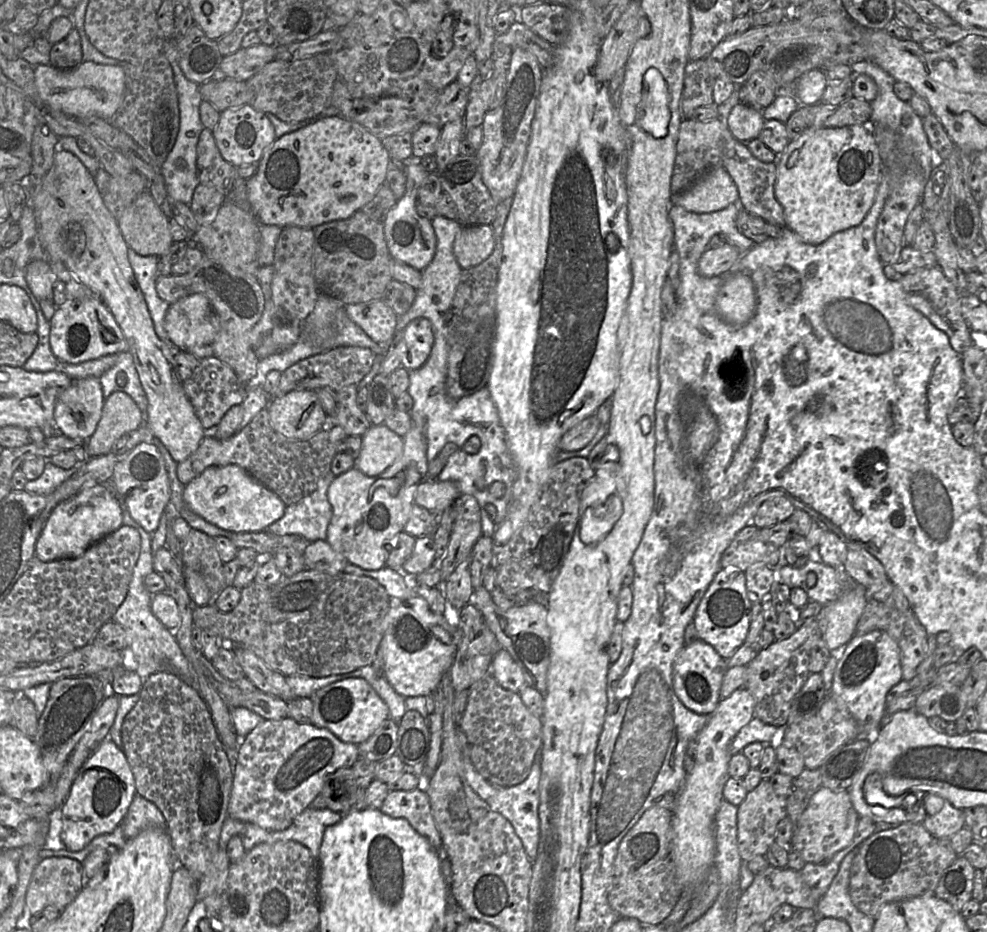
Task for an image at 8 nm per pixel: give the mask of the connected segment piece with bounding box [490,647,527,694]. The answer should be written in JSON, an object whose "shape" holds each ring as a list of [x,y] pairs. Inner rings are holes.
{"shape":[[[500,647],[491,661],[490,673],[504,689],[516,692],[527,684],[523,671],[509,652]]]}

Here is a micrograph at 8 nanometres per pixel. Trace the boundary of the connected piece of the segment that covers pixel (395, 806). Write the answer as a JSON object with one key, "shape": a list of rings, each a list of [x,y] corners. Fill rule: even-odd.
{"shape":[[[424,787],[411,791],[390,790],[380,811],[392,818],[406,819],[415,831],[429,841],[440,859],[445,858],[442,839]]]}

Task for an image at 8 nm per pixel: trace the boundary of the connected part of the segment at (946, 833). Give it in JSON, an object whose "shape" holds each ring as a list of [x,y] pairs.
{"shape":[[[945,801],[943,808],[935,815],[928,815],[923,821],[924,827],[937,838],[948,838],[965,826],[965,813]]]}

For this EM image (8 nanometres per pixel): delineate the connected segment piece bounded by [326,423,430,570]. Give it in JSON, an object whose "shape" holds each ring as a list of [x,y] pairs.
{"shape":[[[412,423],[410,430],[402,438],[402,455],[380,475],[369,477],[353,467],[337,476],[328,489],[327,495],[332,506],[332,518],[328,526],[326,541],[335,551],[341,553],[348,563],[362,569],[378,570],[386,566],[393,542],[397,535],[404,531],[418,486],[430,479],[427,476],[427,441],[424,427],[415,426],[415,423]]]}

